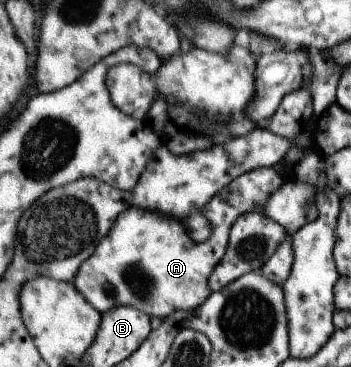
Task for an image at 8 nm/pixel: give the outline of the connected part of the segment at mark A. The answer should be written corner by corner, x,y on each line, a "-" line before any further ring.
259,167
229,182
201,208
201,216
209,222
211,230
209,238
201,243
192,243
178,221
129,206
116,217
105,237
80,265
71,282
74,290
99,314
112,307
126,305
143,312
149,318
158,317
163,320
165,317
170,318
174,311
192,310
200,306
210,294
207,280
223,257
231,224
247,212
262,212
269,194
278,188
282,180
283,175
273,167

